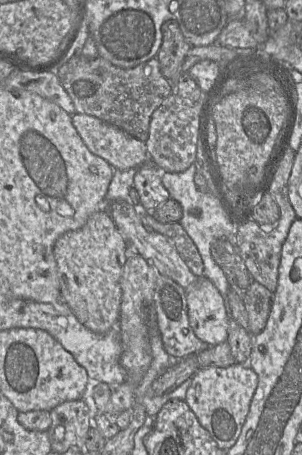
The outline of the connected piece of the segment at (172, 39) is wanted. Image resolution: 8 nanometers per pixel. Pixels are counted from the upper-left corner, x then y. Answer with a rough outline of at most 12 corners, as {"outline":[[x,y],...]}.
{"outline":[[176,20],[162,25],[157,59],[163,76],[181,70],[192,46]]}

